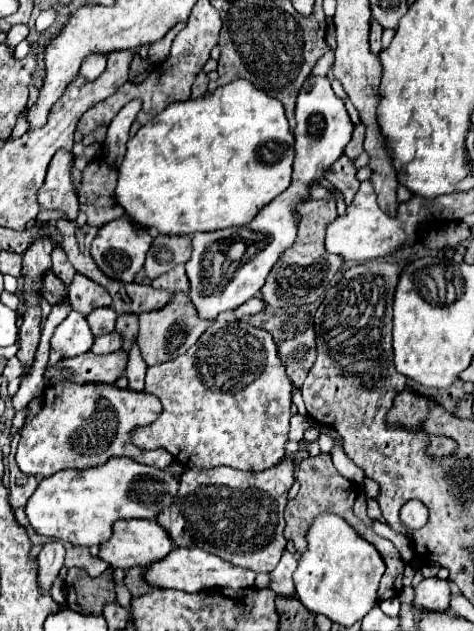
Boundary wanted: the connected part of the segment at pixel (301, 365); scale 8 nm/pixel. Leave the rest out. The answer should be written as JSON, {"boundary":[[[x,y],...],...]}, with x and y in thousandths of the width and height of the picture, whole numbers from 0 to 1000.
{"boundary":[[[648,521],[622,537],[584,544],[589,569],[601,578],[601,588],[622,613],[635,613],[652,585],[665,575],[669,556],[665,556],[665,525]]]}

